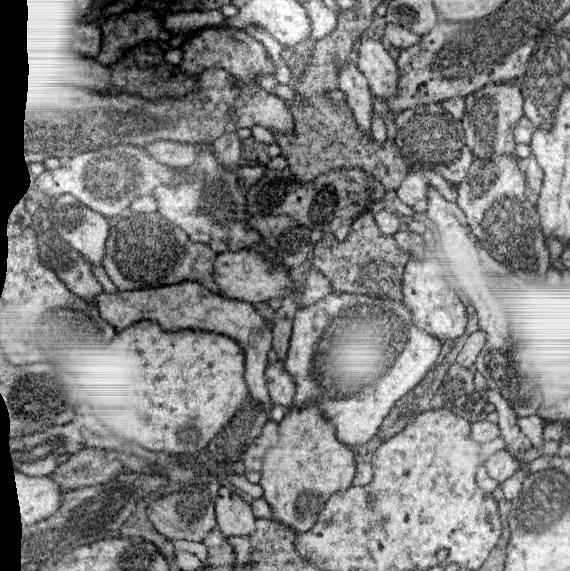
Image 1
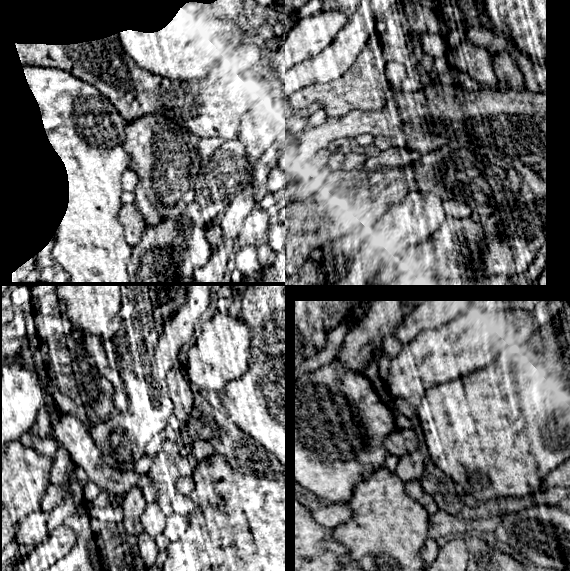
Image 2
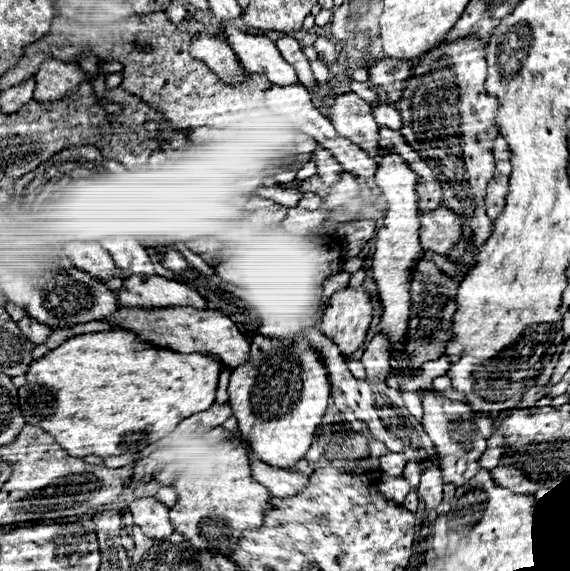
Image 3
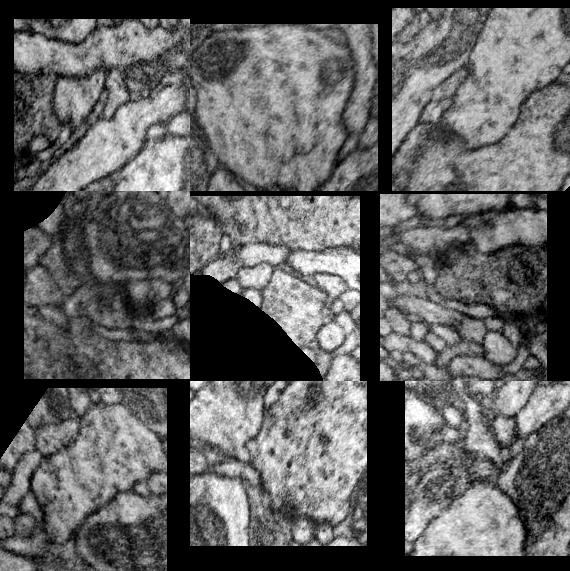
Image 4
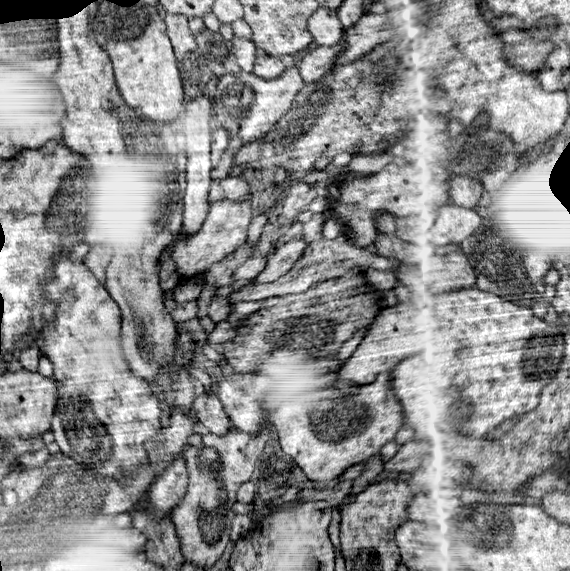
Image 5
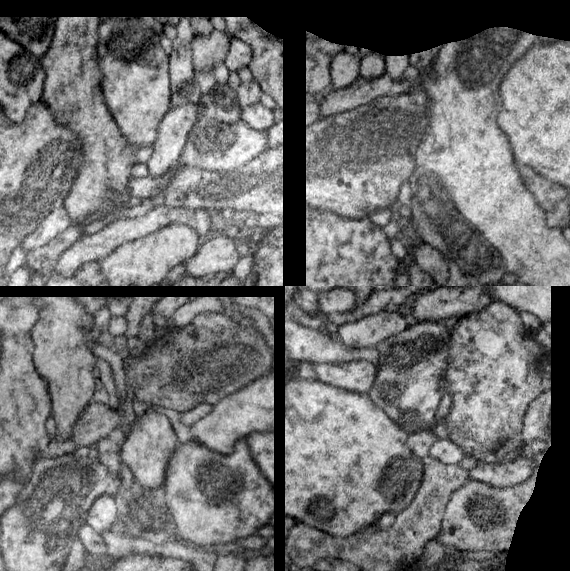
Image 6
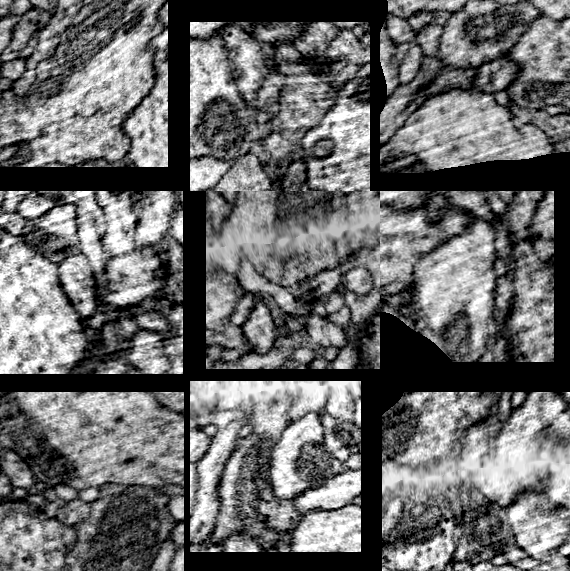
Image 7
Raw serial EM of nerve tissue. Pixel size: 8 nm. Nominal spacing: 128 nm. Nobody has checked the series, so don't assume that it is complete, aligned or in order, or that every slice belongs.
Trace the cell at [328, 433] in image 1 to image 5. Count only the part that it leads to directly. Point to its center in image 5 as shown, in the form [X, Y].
[366, 523]

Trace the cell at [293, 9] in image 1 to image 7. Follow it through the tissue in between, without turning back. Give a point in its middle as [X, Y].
[299, 461]

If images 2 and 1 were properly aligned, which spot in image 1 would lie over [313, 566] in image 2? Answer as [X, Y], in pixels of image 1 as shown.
[366, 515]

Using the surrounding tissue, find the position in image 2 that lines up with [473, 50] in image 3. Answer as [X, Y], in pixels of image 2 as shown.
[125, 102]

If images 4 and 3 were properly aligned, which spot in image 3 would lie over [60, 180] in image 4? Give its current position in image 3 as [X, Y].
[393, 273]

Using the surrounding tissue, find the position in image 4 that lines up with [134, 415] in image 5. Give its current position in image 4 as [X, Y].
[161, 153]

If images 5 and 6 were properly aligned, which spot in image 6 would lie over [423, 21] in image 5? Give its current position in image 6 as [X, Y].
[446, 115]

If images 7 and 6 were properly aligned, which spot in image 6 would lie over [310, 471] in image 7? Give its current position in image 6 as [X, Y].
[195, 140]

